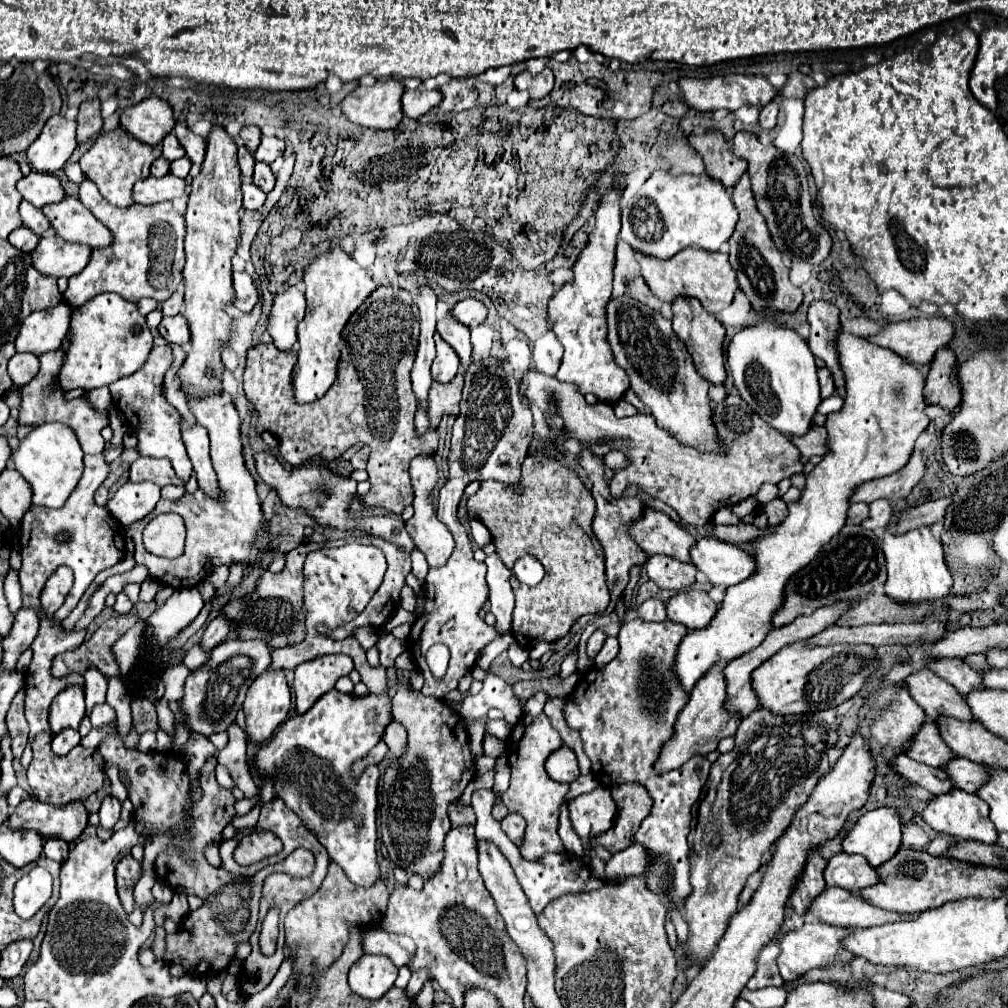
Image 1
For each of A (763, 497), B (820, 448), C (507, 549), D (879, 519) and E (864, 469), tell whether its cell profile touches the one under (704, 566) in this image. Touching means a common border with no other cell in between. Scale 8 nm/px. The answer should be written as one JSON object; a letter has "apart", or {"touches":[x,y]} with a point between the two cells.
{"A":"apart","B":"apart","C":"apart","D":"apart","E":{"touches":[750,576]}}

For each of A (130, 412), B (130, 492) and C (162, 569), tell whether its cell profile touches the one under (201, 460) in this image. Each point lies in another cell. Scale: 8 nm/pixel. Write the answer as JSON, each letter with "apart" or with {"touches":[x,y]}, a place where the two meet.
{"A":{"touches":[184,445]},"B":"apart","C":{"touches":[211,464]}}

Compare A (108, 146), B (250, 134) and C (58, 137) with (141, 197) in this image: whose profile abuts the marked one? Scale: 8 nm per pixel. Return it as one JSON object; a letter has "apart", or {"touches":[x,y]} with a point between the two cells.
{"A":{"touches":[133,187]},"B":"apart","C":"apart"}

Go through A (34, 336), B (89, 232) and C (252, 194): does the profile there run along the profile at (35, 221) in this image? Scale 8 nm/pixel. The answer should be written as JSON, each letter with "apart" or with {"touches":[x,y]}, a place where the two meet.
{"A":"apart","B":{"touches":[46,217]},"C":"apart"}

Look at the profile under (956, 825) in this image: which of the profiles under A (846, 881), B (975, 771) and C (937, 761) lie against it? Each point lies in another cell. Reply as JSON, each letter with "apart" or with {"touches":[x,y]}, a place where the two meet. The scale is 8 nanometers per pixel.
{"A":"apart","B":{"touches":[965,791]},"C":"apart"}

